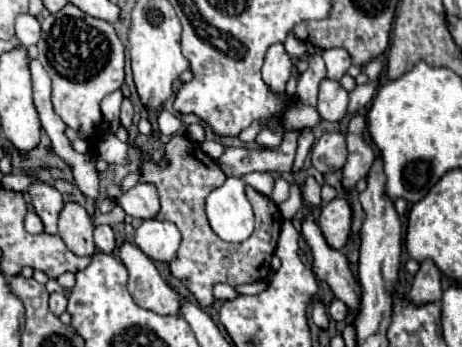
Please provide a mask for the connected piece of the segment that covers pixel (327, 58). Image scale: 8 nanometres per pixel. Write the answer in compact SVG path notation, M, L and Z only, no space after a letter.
M330 48L330 50L324 50L322 52L322 58L326 62L326 68L328 68L328 78L330 80L340 80L346 70L350 68L350 54L344 50L344 48Z

